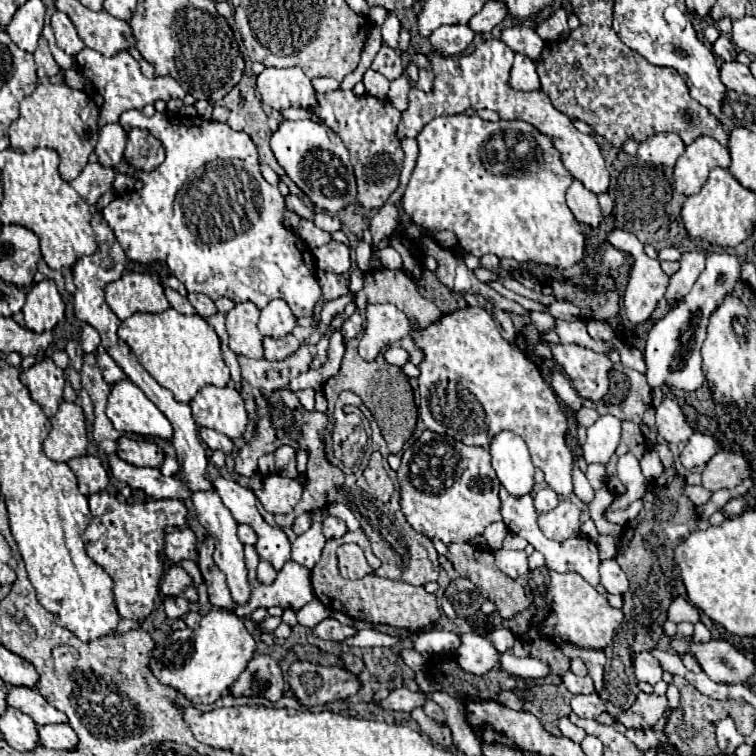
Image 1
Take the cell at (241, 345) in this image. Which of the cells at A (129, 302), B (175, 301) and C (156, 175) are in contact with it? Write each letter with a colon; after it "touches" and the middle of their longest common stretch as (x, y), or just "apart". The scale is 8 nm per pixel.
A: apart
B: apart
C: touches (249, 301)

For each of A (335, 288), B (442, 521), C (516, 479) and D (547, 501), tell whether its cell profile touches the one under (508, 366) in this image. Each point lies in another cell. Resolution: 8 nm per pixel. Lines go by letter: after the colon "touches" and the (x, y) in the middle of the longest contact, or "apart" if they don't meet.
A: apart
B: touches (456, 439)
C: touches (517, 435)
D: touches (553, 490)

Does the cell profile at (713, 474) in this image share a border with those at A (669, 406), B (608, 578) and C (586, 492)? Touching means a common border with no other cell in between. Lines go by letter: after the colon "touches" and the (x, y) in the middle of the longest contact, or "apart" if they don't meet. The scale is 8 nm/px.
A: apart
B: apart
C: apart

